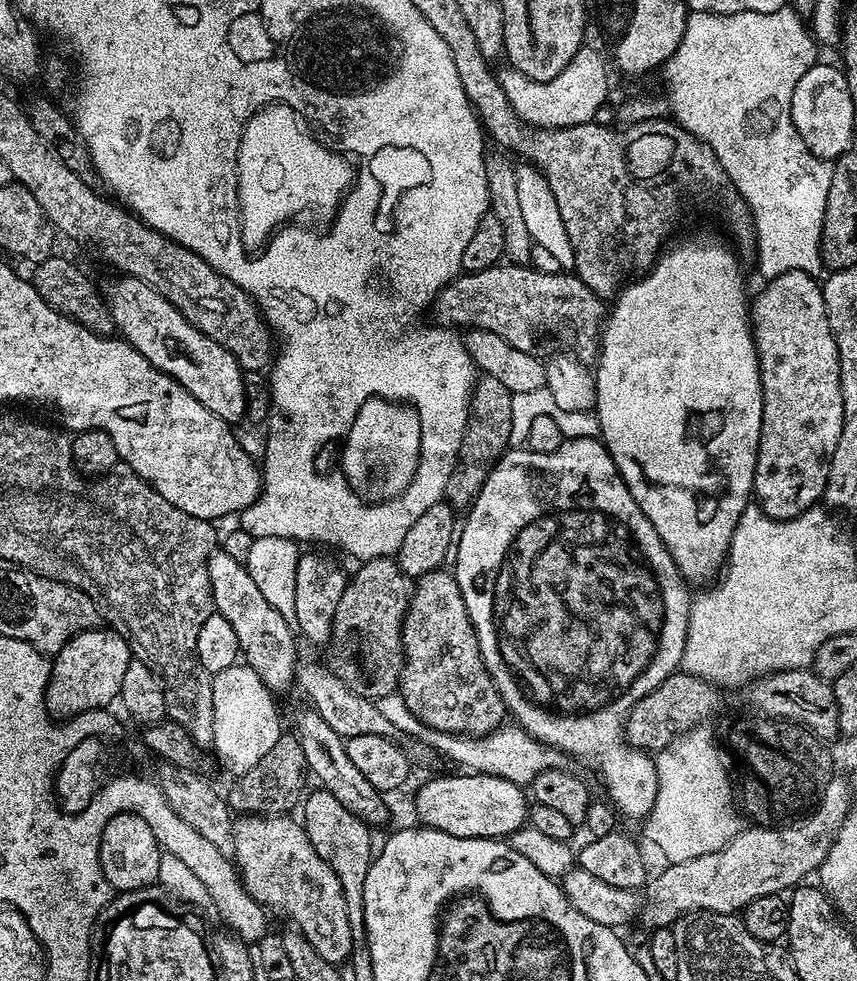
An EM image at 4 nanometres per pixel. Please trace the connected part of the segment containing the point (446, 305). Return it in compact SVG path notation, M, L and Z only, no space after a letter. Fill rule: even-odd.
M511 262L457 276L437 294L435 308L441 325L490 330L490 334L506 338L514 350L532 352L539 344L561 344L565 353L583 362L595 361L598 337L606 319L605 301L595 296L575 274L564 270L542 274L528 264Z

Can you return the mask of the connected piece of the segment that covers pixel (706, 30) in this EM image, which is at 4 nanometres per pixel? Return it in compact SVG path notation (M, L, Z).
M791 6L779 8L770 14L739 12L738 14L715 16L713 12L692 12L686 22L682 42L678 42L678 50L662 65L664 84L668 87L666 104L670 109L671 119L682 125L690 134L697 136L703 144L711 146L722 166L722 170L728 176L729 185L740 193L742 199L747 202L752 210L752 225L756 227L756 247L754 252L756 268L764 275L763 279L765 281L773 280L778 274L786 274L790 270L802 270L803 272L816 274L822 268L820 239L822 238L822 222L826 214L826 194L830 194L832 164L821 157L816 157L807 148L806 142L799 136L798 130L795 129L794 122L791 120L791 98L793 97L794 86L797 85L802 74L806 73L806 70L818 62L816 48L818 49L818 44L810 31L809 25Z

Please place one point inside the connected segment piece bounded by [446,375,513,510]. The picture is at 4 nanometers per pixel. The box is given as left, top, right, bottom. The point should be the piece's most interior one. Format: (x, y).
(489, 416)

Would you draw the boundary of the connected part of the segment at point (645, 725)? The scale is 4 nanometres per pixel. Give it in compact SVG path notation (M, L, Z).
M683 670L674 671L629 710L628 720L624 723L625 741L649 754L658 753L691 728L701 727L707 716L715 714L720 696L721 689L715 684Z

